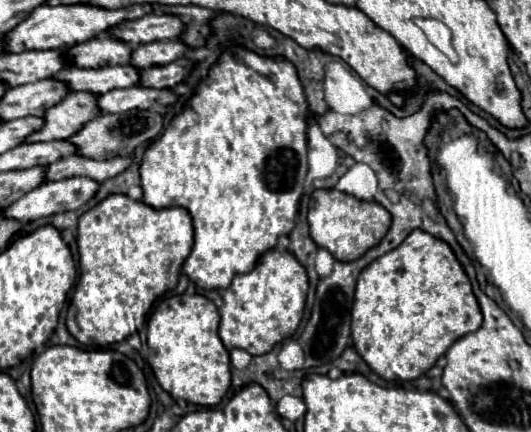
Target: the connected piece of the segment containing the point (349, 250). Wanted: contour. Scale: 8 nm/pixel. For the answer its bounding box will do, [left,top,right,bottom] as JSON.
[308,190,390,262]

